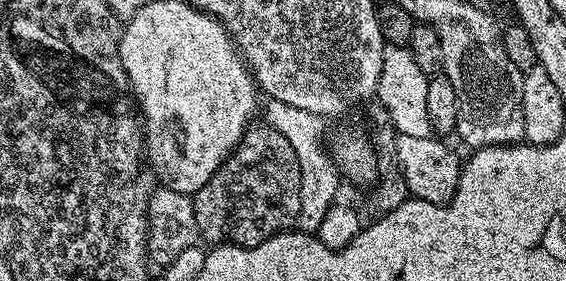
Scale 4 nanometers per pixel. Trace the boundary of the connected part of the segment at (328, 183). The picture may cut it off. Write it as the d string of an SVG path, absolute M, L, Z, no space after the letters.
M269 100L267 104L268 106L265 109L263 106L262 109L263 120L278 131L282 131L282 135L286 135L290 147L294 147L294 155L298 155L302 207L298 211L295 228L299 232L314 235L318 231L319 225L322 224L326 211L330 211L330 207L337 204L336 192L340 189L340 181L342 182L342 174L337 169L335 161L332 160L326 137L324 141L323 135L320 134L320 128L326 125L325 118L275 100Z

